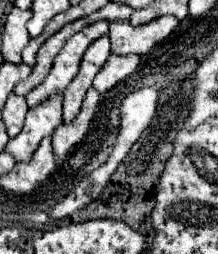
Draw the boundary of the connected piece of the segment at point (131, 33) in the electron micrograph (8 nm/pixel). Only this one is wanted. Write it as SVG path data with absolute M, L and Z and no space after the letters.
M160 16L150 24L142 24L140 28L132 26L130 20L114 20L110 22L110 40L114 54L146 54L158 42L162 42L174 28L178 20L174 16Z

